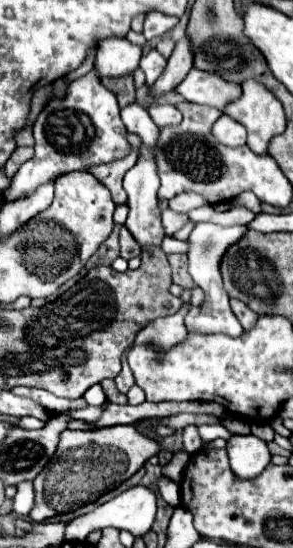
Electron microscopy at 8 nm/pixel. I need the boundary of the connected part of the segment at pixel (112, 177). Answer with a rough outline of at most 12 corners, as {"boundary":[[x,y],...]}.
{"boundary":[[127,133],[131,153],[119,161],[87,169],[113,195],[115,205],[127,203],[123,175],[139,159],[141,139]]}

